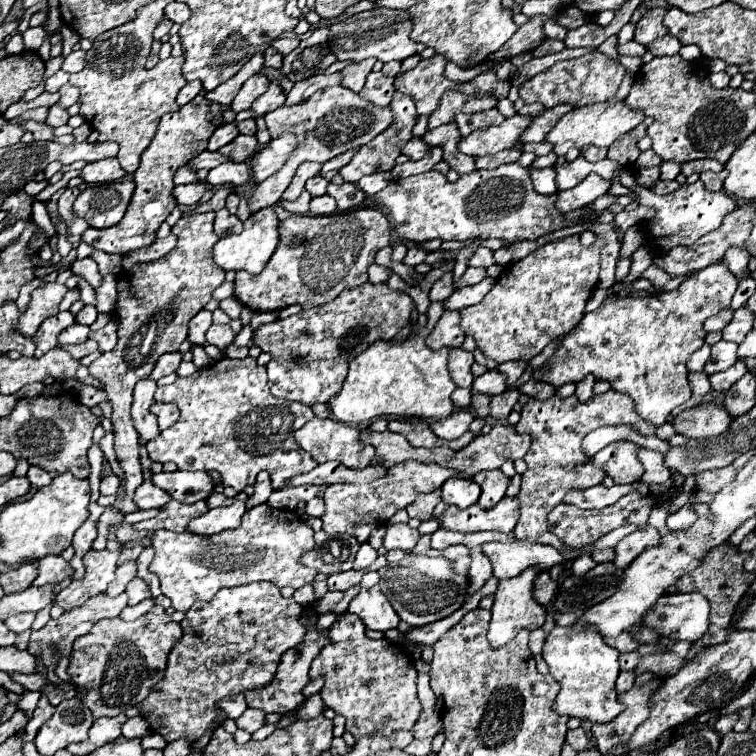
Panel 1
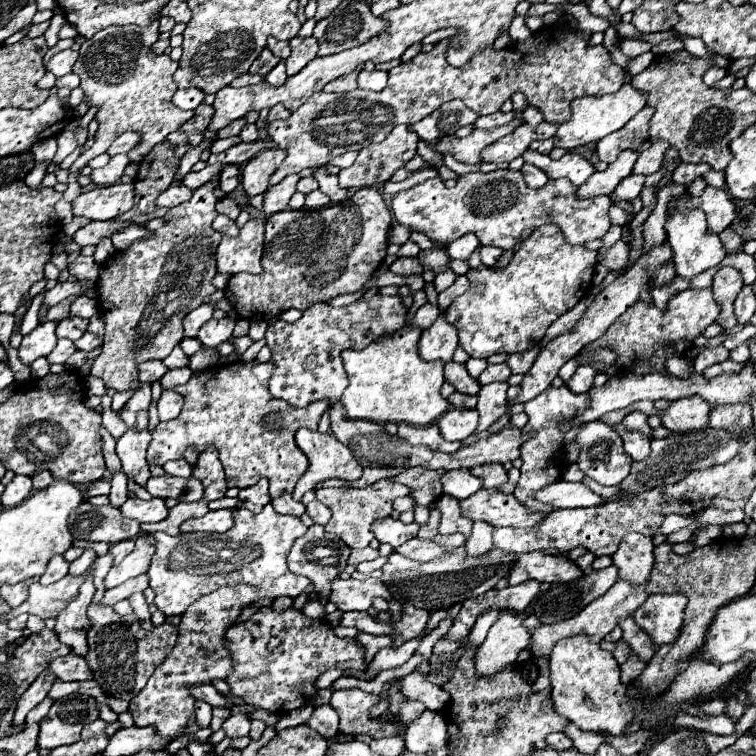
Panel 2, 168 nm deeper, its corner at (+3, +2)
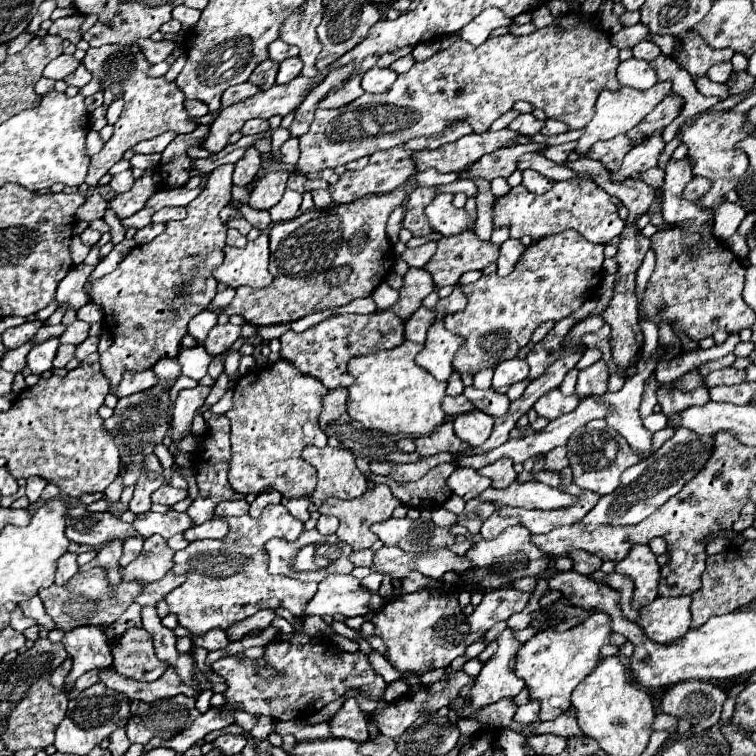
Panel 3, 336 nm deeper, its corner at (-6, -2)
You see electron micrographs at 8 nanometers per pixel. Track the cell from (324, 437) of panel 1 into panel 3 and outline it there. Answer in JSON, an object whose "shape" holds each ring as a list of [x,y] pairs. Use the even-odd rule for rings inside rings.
{"shape":[[[315,447],[303,449],[303,459],[317,469],[317,487],[311,495],[309,511],[317,511],[323,499],[339,497],[353,499],[367,491],[367,479],[357,469],[351,451],[341,447]]]}

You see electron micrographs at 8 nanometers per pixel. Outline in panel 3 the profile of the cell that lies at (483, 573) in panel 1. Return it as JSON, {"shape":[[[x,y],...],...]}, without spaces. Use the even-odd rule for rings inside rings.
{"shape":[[[493,513],[493,515],[483,523],[483,527],[481,527],[481,535],[483,535],[483,539],[493,539],[493,537],[497,537],[499,533],[503,533],[505,527],[509,527],[509,525],[517,525],[517,523],[519,523],[519,517],[503,519],[503,517],[499,517],[497,513]]]}

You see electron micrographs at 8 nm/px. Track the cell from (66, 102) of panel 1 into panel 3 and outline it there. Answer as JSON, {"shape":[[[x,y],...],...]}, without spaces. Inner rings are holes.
{"shape":[[[79,65],[77,71],[73,71],[71,75],[65,77],[65,83],[67,83],[67,85],[73,85],[73,87],[83,87],[83,85],[87,85],[91,79],[93,79],[93,75],[91,75],[83,65]]]}

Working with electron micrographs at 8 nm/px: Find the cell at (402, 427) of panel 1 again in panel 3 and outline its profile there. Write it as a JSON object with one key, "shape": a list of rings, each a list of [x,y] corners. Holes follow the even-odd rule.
{"shape":[[[451,421],[437,427],[431,435],[417,437],[415,447],[417,447],[417,453],[421,453],[421,455],[435,455],[435,453],[441,453],[441,451],[463,453],[465,449],[469,449],[469,445],[463,443],[461,439],[457,439],[457,435],[453,433]]]}

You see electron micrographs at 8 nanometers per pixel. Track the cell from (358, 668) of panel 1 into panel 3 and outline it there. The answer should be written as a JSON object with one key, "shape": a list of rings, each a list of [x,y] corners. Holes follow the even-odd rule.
{"shape":[[[347,699],[339,713],[329,721],[333,737],[347,737],[353,741],[367,741],[369,731],[367,731],[367,719],[369,713],[363,711],[355,699]]]}

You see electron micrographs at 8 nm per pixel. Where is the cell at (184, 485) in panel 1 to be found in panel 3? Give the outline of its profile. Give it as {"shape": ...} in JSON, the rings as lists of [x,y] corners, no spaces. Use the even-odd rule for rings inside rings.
{"shape":[[[163,485],[163,487],[159,487],[159,489],[151,495],[153,503],[161,503],[161,505],[173,505],[173,503],[177,503],[177,501],[183,501],[185,497],[187,497],[187,491],[185,491],[185,489],[175,489],[175,487],[171,487],[171,485]]]}

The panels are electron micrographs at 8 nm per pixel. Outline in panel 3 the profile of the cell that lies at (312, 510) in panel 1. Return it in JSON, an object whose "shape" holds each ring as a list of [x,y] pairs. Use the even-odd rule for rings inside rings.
{"shape":[[[321,515],[319,521],[317,521],[317,531],[321,535],[331,535],[331,533],[337,531],[337,527],[339,527],[339,521],[333,515]]]}

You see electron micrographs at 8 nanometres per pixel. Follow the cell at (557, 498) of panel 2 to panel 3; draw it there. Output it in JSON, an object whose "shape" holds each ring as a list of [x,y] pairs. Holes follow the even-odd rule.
{"shape":[[[515,481],[511,487],[501,491],[489,487],[485,493],[481,493],[481,499],[493,501],[497,507],[509,505],[509,507],[523,507],[523,509],[561,509],[577,503],[575,495],[569,495],[565,491],[535,481],[523,485]]]}

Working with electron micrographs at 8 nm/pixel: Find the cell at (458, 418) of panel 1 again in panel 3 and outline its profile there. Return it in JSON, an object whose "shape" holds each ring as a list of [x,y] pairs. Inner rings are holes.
{"shape":[[[479,409],[457,415],[453,419],[453,423],[455,423],[457,437],[471,447],[479,447],[493,429],[493,417],[489,417],[487,413],[479,411]]]}

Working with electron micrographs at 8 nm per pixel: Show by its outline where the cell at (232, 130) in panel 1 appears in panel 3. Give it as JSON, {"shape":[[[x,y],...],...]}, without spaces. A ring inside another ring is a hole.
{"shape":[[[249,119],[249,121],[243,125],[241,133],[243,133],[243,135],[255,135],[255,133],[263,133],[263,131],[267,131],[267,129],[269,129],[269,123],[267,123],[265,119]]]}

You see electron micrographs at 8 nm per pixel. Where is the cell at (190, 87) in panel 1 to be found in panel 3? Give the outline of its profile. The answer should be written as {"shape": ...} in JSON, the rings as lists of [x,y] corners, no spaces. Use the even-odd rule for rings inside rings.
{"shape":[[[193,99],[193,101],[185,101],[185,111],[191,115],[191,117],[203,117],[203,115],[207,115],[209,113],[209,109],[207,109],[207,105],[203,103],[203,101],[197,101],[197,99]]]}

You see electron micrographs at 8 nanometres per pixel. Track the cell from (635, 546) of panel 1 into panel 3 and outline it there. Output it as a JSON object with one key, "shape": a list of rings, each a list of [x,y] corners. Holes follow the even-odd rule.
{"shape":[[[633,545],[629,555],[617,563],[615,571],[627,575],[635,583],[631,607],[641,609],[657,597],[659,587],[659,565],[649,545]]]}

